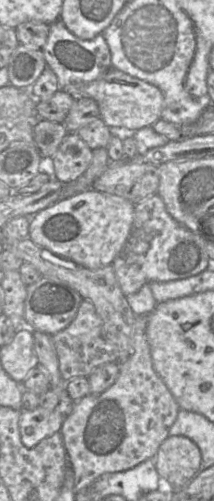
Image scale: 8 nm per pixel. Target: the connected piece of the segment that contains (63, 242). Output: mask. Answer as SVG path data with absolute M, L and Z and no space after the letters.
M94 189L80 192L39 211L30 219L30 239L82 267L99 269L111 264L129 236L135 204Z

